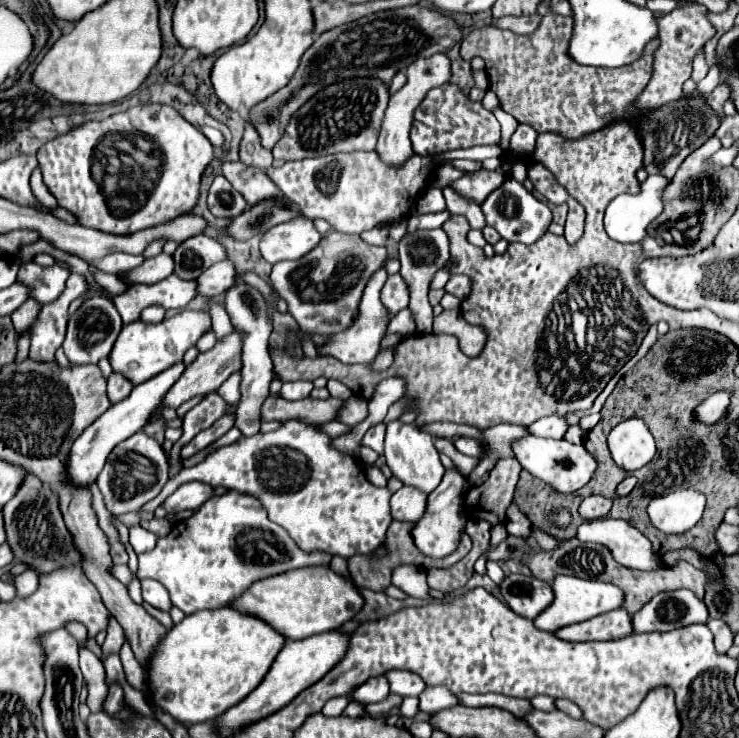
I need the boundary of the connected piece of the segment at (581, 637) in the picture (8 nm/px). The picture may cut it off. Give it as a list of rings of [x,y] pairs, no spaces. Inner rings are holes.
[[[619,608],[613,612],[605,612],[593,620],[587,620],[585,624],[559,628],[555,636],[569,642],[587,642],[587,640],[619,640],[631,632],[633,632],[631,618],[623,608]]]

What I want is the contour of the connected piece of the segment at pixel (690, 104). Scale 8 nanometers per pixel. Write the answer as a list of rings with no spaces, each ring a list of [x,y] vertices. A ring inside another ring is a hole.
[[[681,98],[673,104],[667,104],[665,108],[659,108],[655,112],[649,112],[645,116],[637,116],[639,120],[639,130],[645,146],[645,160],[643,168],[647,168],[649,174],[663,174],[667,178],[673,178],[681,162],[695,150],[699,148],[709,136],[713,136],[715,128],[719,126],[719,118],[715,112],[705,104],[703,98]]]

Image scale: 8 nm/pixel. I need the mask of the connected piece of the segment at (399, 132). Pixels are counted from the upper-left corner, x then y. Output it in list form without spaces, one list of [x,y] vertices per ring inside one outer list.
[[[437,54],[437,56],[429,56],[425,60],[415,60],[407,68],[407,82],[405,82],[403,88],[399,88],[395,94],[391,94],[391,100],[389,100],[389,106],[387,106],[387,112],[385,112],[387,118],[383,120],[383,126],[381,126],[377,152],[379,152],[383,162],[399,166],[413,154],[411,140],[409,140],[409,130],[411,130],[411,124],[413,124],[413,112],[431,88],[449,82],[449,78],[451,78],[451,60],[449,60],[447,54]]]

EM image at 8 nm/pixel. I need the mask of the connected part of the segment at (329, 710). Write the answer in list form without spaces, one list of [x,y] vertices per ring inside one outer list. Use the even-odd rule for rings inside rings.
[[[351,691],[350,693],[342,697],[330,699],[322,709],[323,714],[329,717],[335,717],[342,714],[347,707],[353,692],[354,691]]]

